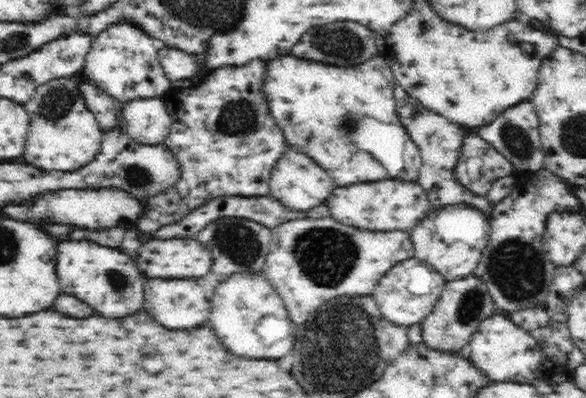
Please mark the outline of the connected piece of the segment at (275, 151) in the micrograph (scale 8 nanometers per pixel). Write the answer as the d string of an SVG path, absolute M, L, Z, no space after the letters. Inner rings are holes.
M251 59L248 65L226 64L212 68L195 87L174 93L170 105L170 113L174 124L164 143L178 155L182 163L182 181L176 183L166 195L158 195L156 201L148 201L144 207L144 215L136 219L140 231L156 231L164 225L176 223L186 217L186 213L194 211L196 207L204 205L214 197L242 195L242 197L268 196L271 179L270 171L284 152L286 138L276 119L270 113L269 99L265 94L268 75L268 61L265 59Z

